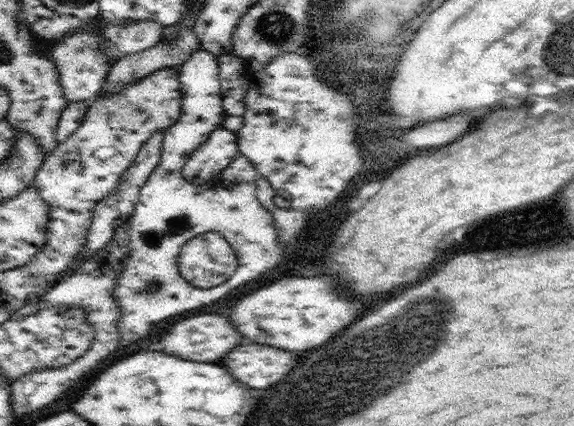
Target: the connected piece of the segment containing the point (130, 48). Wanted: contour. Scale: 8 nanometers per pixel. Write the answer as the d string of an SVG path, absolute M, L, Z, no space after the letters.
M136 20L120 26L106 26L102 32L104 44L100 46L104 54L118 62L128 54L138 54L156 46L162 40L164 26L152 20Z

